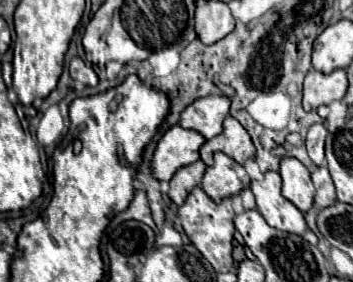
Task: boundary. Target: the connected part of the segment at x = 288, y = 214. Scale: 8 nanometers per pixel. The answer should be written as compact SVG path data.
M267 171L261 181L251 181L251 191L257 199L257 209L265 221L281 231L303 235L307 229L303 213L281 195L281 175Z

